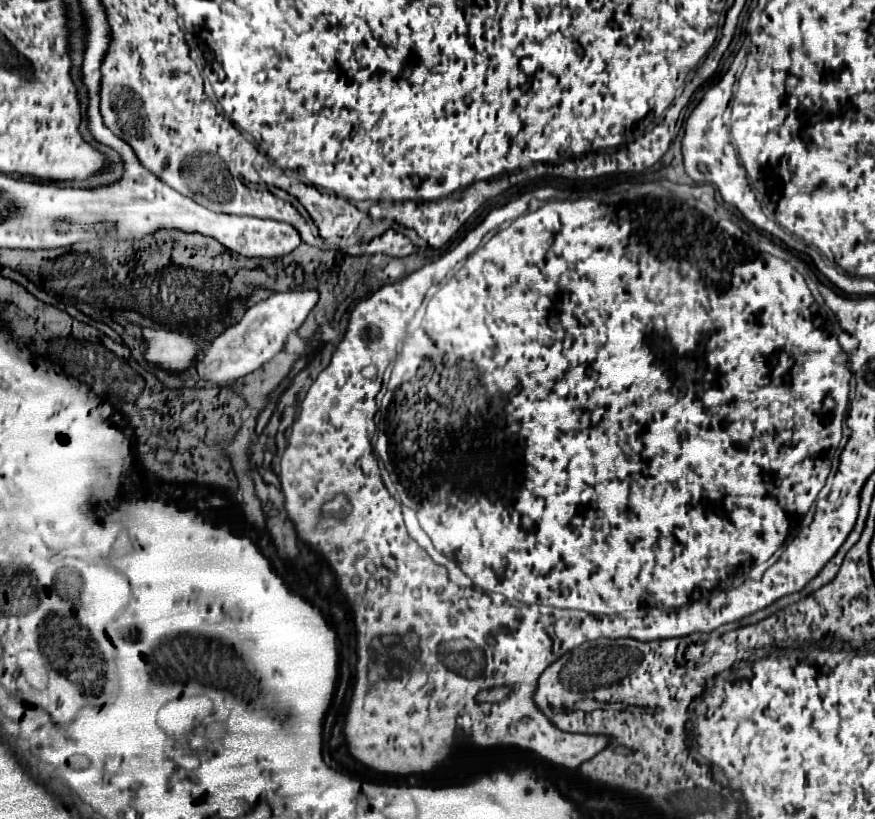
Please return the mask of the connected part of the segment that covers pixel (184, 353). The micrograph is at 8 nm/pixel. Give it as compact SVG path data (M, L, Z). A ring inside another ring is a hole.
M144 329L144 337L148 341L146 359L158 365L164 371L180 373L190 367L194 355L200 349L200 343L190 335L174 333L174 331L152 331Z

